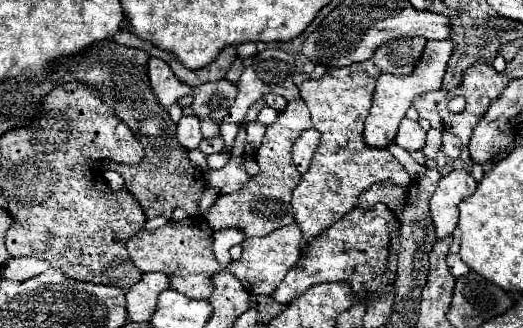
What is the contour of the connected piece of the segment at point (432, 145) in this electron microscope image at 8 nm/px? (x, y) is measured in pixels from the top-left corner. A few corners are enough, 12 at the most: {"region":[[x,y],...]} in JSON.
{"region":[[427,130],[427,142],[421,150],[425,160],[433,160],[441,146],[441,130]]}

